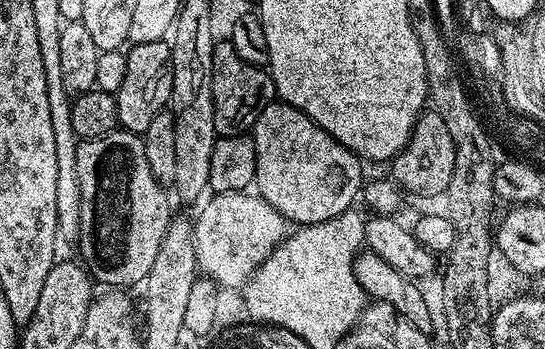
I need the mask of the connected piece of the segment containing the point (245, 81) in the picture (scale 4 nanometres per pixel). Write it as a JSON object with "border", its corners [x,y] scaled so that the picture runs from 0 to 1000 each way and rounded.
{"border":[[[418,115],[394,129],[389,160],[389,287],[393,289],[393,364],[402,390],[417,395],[435,384],[457,387],[470,344],[492,298],[505,289],[503,221],[494,198],[440,172],[433,138]]]}

